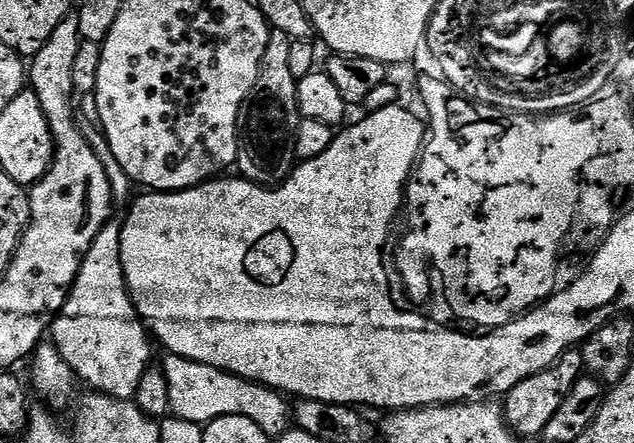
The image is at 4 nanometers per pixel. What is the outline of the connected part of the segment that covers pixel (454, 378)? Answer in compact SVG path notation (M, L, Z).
M397 103L382 111L368 113L357 125L341 128L333 136L330 147L326 147L318 159L300 161L292 174L275 187L256 185L239 175L220 175L194 189L181 189L178 193L148 191L143 194L145 197L133 203L128 218L123 218L120 227L124 279L128 283L128 294L136 304L136 314L150 330L151 336L157 342L160 340L176 356L173 358L212 365L257 385L275 386L281 394L293 393L296 399L305 397L353 407L373 405L383 411L427 409L430 405L463 405L470 401L500 399L515 385L522 383L522 379L538 375L538 371L550 367L559 359L561 353L568 349L572 333L568 333L568 337L560 337L560 341L556 341L556 333L548 333L548 337L544 337L544 329L540 329L540 325L528 325L530 309L520 309L520 313L512 313L508 321L496 321L496 325L472 321L472 317L464 317L464 313L452 305L448 277L444 277L444 269L440 269L432 257L424 257L424 261L420 261L420 269L412 269L412 261L404 261L404 241L408 241L408 237L412 237L412 229L416 229L416 225L412 225L412 204L407 201L412 193L406 186L424 148L426 125L402 106Z

